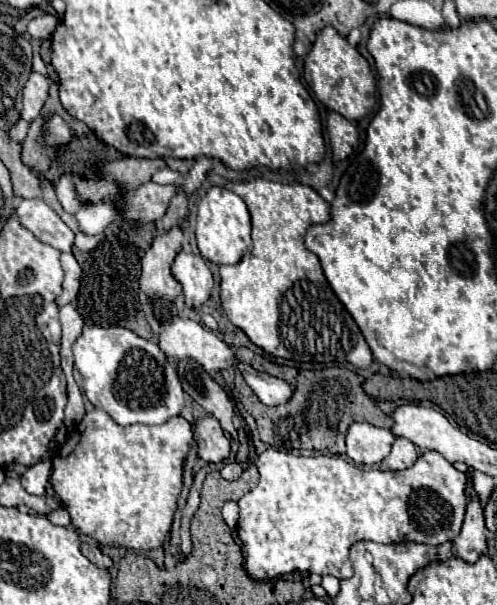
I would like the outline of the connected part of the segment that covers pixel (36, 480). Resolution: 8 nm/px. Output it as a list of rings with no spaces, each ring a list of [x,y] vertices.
[[[40,459],[38,463],[30,465],[22,475],[22,487],[32,495],[42,495],[46,491],[50,469],[52,469],[50,459]]]

